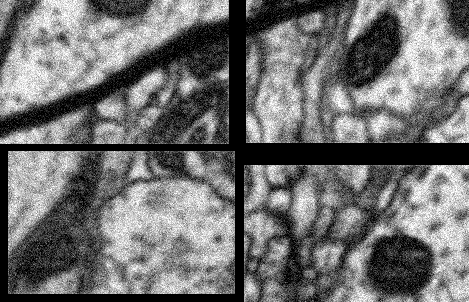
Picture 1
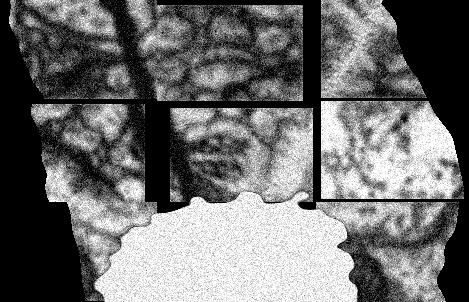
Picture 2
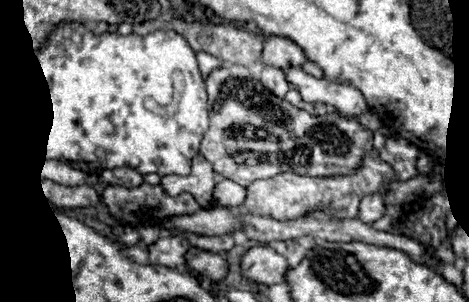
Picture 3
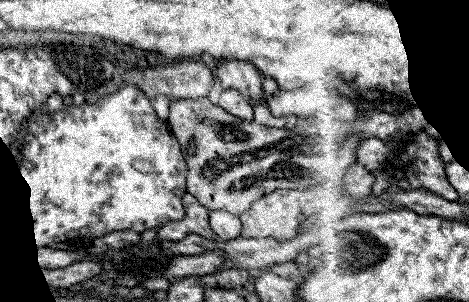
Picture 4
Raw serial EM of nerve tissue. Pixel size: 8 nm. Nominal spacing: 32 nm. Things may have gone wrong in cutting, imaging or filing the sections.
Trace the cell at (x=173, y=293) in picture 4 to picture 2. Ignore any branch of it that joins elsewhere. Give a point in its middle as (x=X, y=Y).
(x=271, y=39)

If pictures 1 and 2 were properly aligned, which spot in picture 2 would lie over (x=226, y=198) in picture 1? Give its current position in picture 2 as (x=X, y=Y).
(x=268, y=151)

